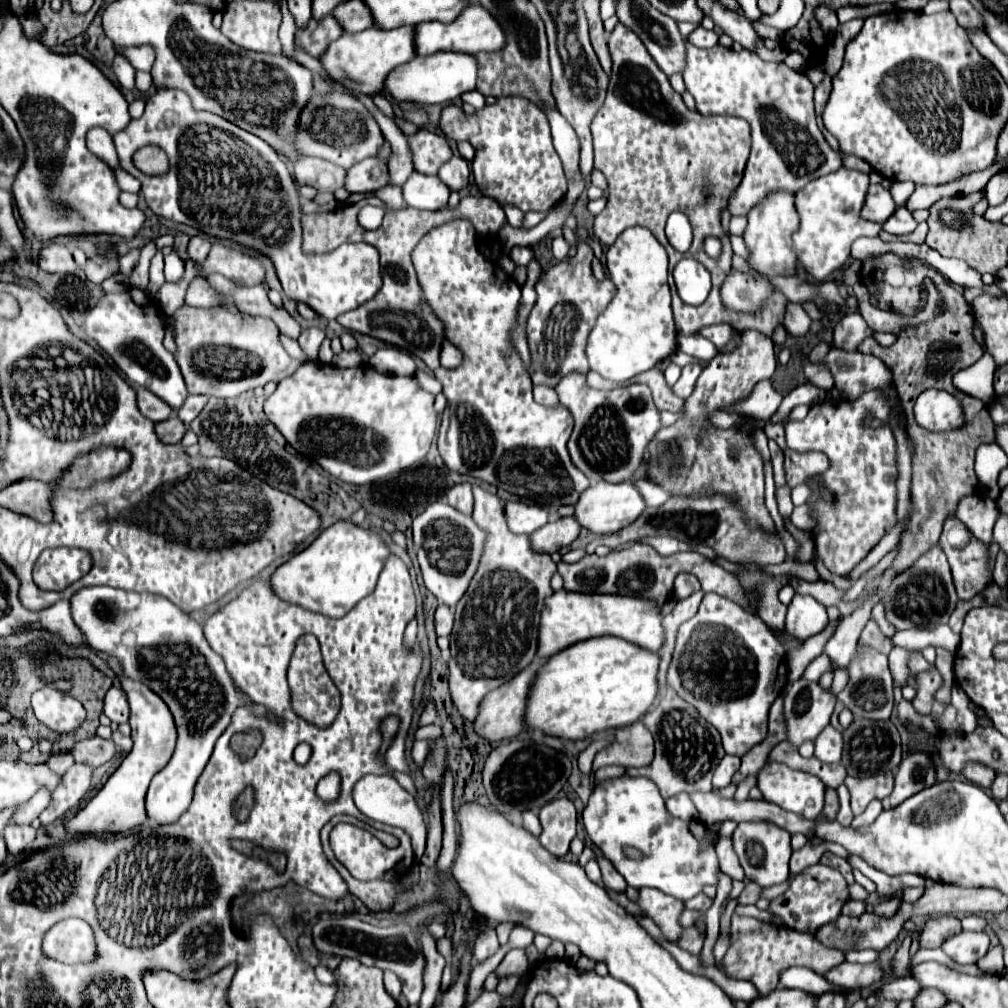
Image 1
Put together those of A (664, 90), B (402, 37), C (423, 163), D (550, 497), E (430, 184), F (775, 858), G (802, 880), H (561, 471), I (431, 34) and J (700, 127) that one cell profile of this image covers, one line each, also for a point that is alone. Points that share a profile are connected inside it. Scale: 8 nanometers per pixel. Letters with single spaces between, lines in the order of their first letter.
A J
B
C
D H
E
F
G
I

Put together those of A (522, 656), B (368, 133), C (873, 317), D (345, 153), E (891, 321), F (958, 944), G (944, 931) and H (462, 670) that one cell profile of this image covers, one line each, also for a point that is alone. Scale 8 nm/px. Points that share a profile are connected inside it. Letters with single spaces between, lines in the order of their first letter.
A H
B D
C E
F
G

